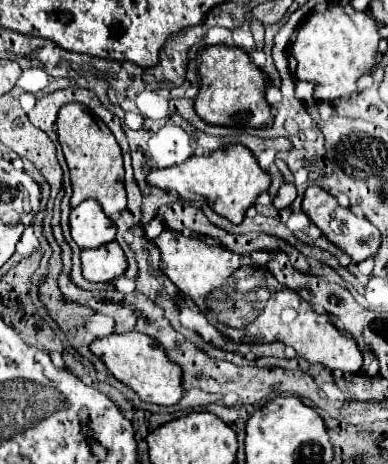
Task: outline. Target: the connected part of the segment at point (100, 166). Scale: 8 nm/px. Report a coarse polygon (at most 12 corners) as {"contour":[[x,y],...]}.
{"contour":[[87,107],[59,111],[71,207],[127,209],[123,155]]}

